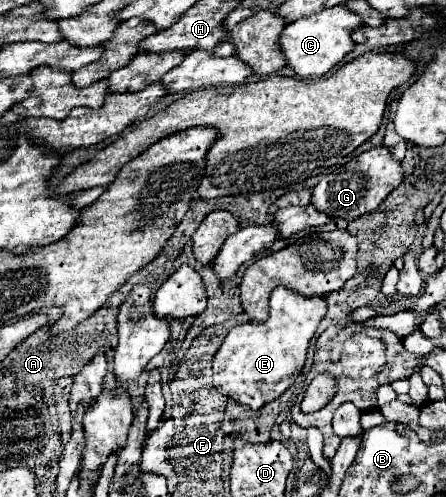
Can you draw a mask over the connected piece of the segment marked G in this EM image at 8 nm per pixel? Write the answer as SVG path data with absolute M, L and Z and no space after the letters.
M374 146L346 162L340 172L326 174L312 190L312 204L332 218L354 220L360 214L376 210L378 204L402 182L402 176L402 164L392 158L390 150L386 146Z

